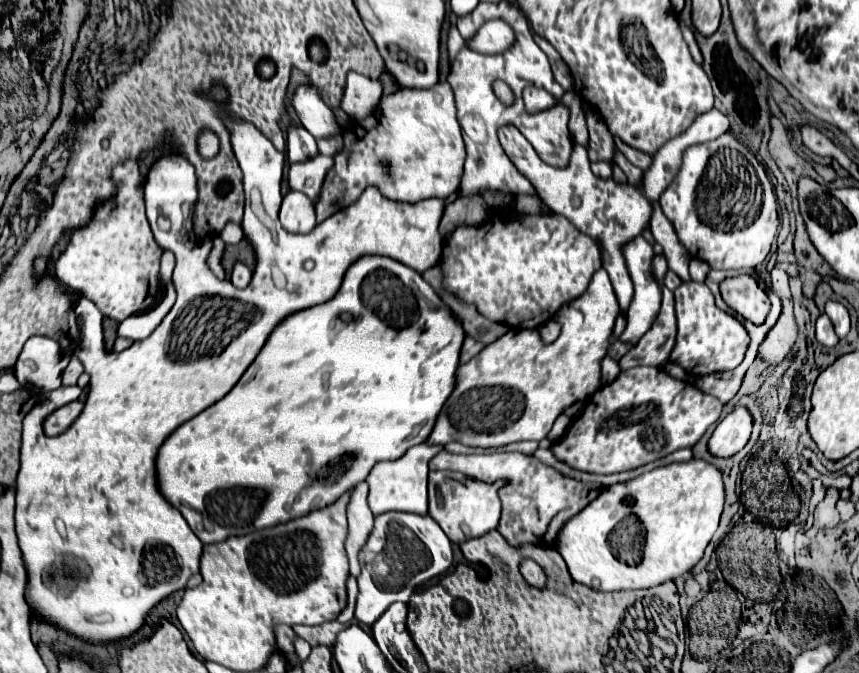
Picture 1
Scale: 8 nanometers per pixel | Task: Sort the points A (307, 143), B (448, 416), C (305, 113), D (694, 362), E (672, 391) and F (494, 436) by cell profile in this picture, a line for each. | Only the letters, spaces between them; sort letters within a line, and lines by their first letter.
A
B F
C
D
E

